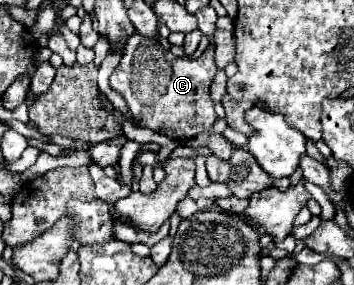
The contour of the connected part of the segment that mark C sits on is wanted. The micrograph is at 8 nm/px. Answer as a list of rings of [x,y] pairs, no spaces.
[[[134,33],[124,45],[120,65],[110,75],[110,87],[126,99],[130,113],[142,127],[150,127],[152,131],[176,141],[188,141],[198,133],[208,131],[216,121],[214,103],[208,95],[216,71],[214,41],[208,43],[200,57],[190,59],[174,57],[158,41]]]

